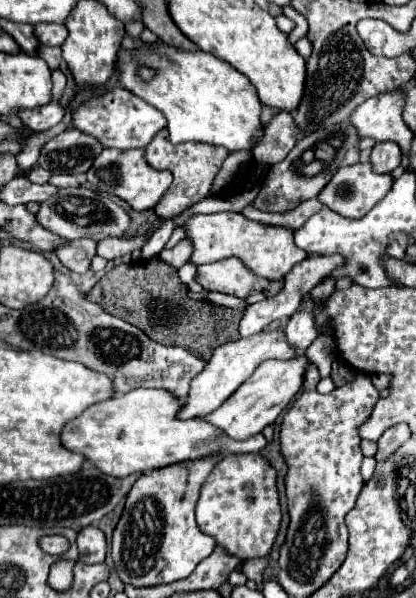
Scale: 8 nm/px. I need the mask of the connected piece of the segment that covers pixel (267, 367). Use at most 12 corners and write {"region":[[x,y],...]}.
{"region":[[268,360],[204,418],[234,440],[262,432],[302,390],[310,360]]}

